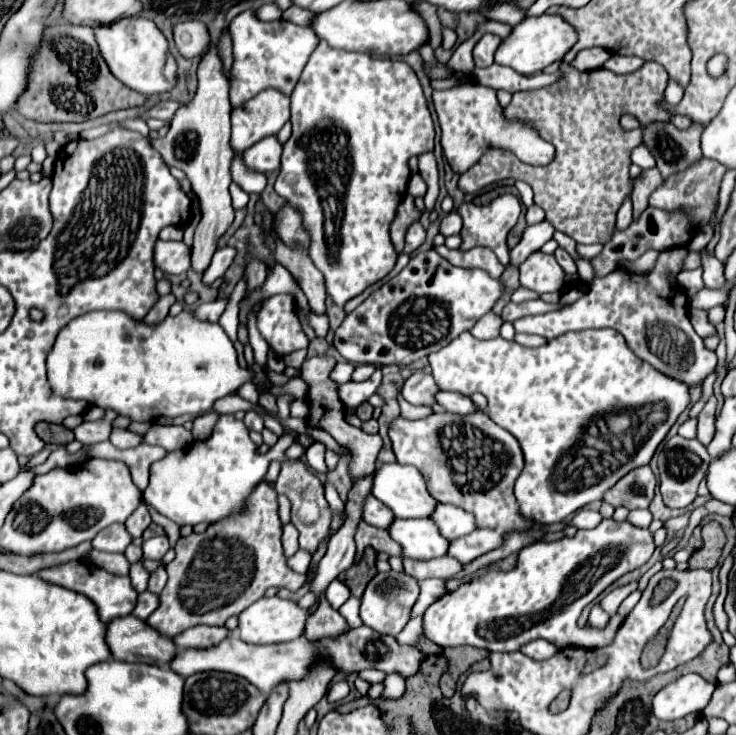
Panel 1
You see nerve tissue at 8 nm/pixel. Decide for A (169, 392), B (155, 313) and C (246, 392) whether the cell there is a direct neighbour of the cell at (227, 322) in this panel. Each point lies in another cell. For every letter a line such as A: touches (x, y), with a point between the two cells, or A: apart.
A: touches (225, 332)
B: apart
C: apart

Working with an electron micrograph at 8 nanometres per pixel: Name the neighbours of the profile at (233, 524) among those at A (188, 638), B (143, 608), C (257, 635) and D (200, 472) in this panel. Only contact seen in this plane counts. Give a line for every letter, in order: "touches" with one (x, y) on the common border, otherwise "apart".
A: touches (197, 625)
B: touches (155, 608)
C: touches (251, 604)
D: touches (237, 511)

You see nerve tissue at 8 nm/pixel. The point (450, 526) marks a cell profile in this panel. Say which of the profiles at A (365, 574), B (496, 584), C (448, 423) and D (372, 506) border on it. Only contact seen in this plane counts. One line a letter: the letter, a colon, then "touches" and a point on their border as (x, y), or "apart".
A: apart
B: apart
C: touches (462, 508)
D: apart

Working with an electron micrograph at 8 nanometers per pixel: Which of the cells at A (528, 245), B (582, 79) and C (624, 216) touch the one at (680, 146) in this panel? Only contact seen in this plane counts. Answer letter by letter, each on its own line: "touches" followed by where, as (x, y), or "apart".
A: apart
B: touches (659, 120)
C: apart

